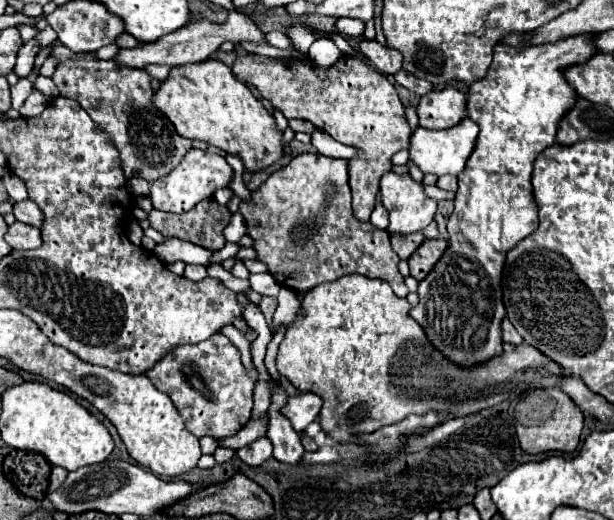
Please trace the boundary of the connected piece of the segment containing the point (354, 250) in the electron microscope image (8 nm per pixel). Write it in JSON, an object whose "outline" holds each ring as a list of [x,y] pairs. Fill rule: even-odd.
{"outline":[[[299,154],[253,190],[249,200],[241,200],[239,212],[245,218],[247,236],[253,240],[257,260],[263,262],[277,284],[285,288],[307,294],[317,284],[347,274],[363,274],[389,282],[399,298],[409,294],[397,270],[399,256],[389,244],[389,234],[359,222],[351,212],[347,160]]]}

